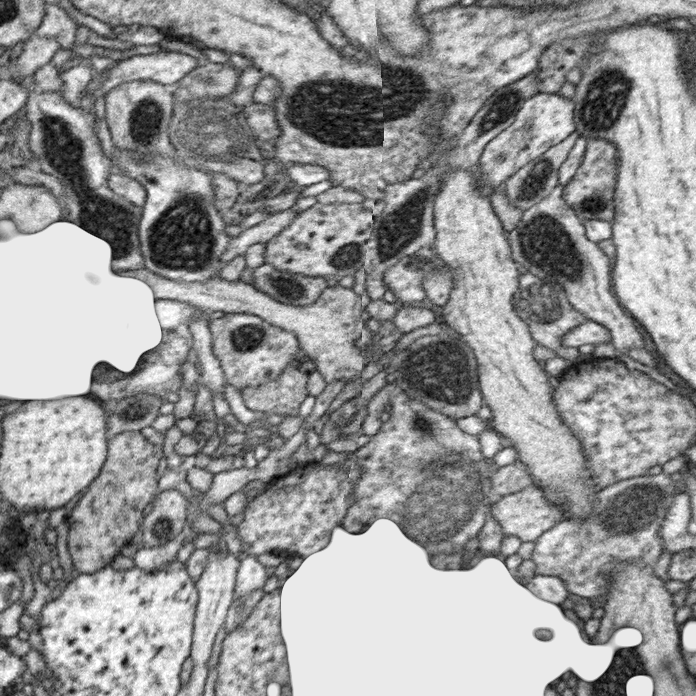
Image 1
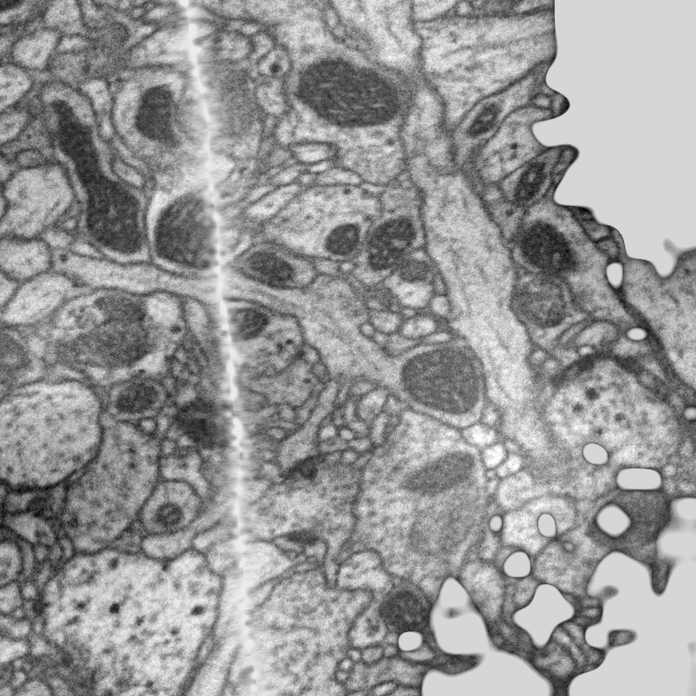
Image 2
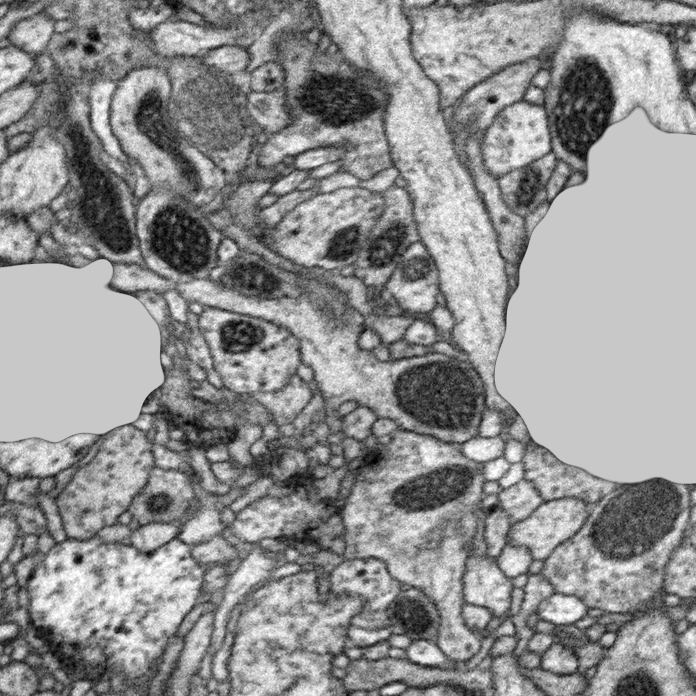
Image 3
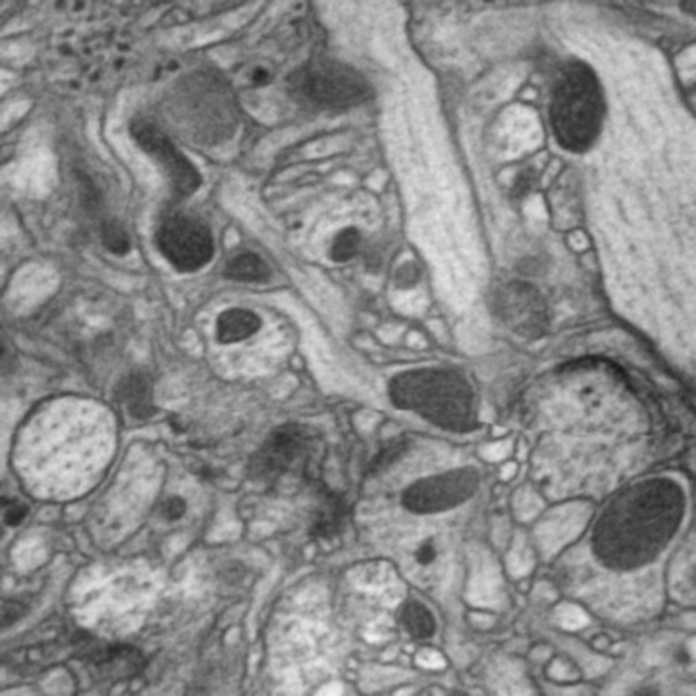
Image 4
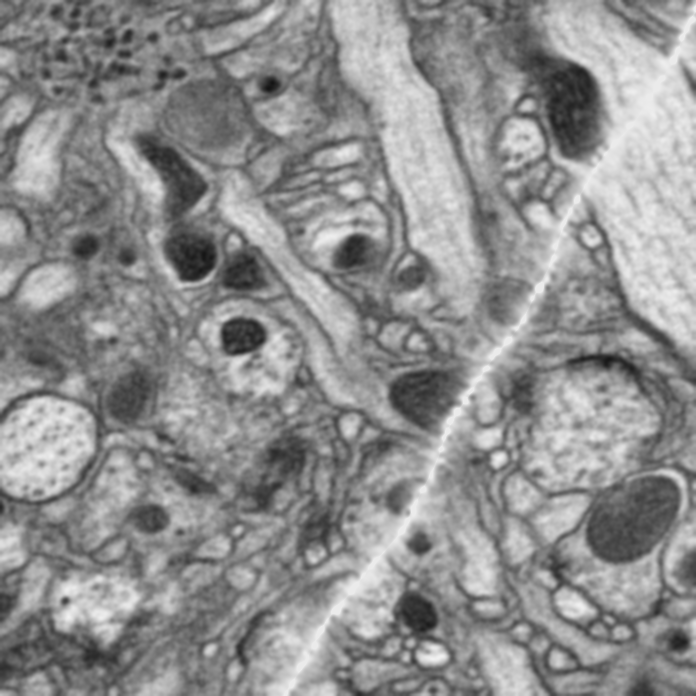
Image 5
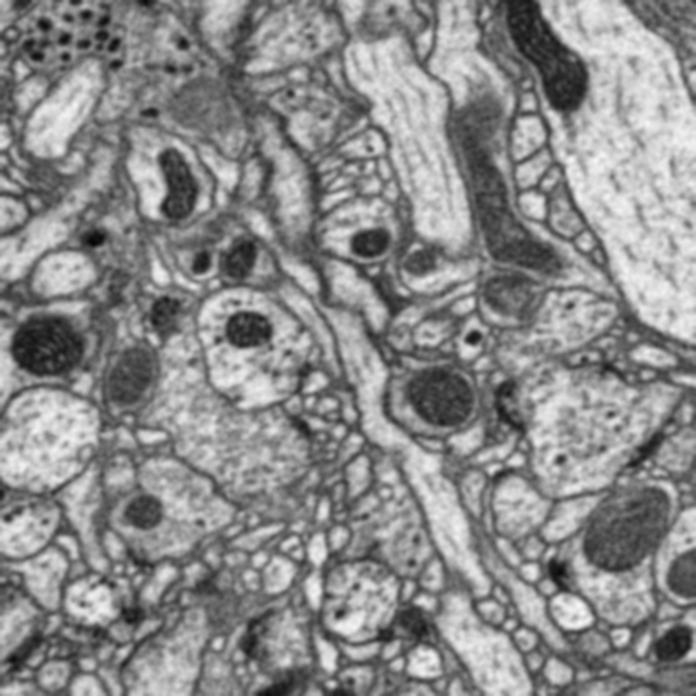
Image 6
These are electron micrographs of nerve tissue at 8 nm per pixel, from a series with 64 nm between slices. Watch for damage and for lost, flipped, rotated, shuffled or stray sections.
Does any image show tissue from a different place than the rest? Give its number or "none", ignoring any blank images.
none

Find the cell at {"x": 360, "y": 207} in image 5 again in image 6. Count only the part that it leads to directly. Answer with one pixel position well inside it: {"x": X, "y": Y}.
{"x": 366, "y": 230}

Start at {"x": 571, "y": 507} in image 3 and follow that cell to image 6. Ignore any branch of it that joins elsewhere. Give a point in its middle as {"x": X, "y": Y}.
{"x": 568, "y": 518}

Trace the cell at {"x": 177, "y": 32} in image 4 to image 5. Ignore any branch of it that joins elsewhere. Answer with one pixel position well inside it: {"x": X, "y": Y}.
{"x": 216, "y": 41}

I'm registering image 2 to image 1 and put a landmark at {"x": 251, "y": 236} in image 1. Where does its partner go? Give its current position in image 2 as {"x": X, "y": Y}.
{"x": 245, "y": 215}

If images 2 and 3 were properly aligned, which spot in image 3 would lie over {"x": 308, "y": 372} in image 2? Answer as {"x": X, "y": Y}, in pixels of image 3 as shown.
{"x": 302, "y": 386}

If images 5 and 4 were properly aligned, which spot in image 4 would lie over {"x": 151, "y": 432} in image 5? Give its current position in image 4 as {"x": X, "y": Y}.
{"x": 164, "y": 424}

